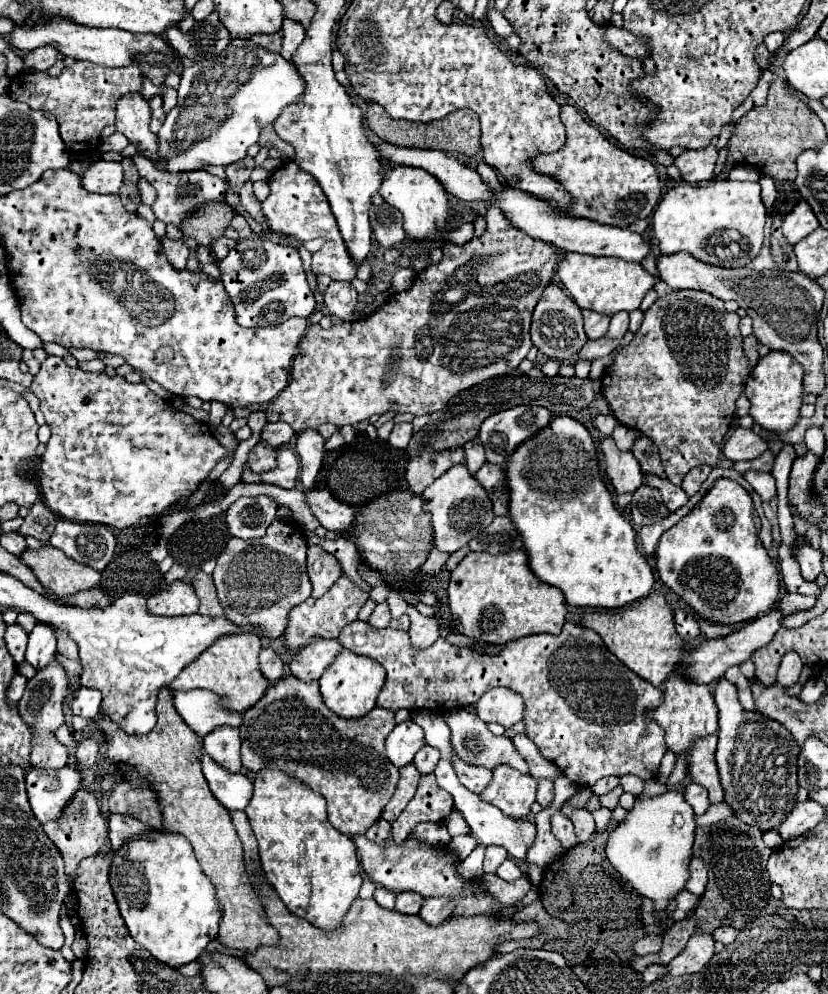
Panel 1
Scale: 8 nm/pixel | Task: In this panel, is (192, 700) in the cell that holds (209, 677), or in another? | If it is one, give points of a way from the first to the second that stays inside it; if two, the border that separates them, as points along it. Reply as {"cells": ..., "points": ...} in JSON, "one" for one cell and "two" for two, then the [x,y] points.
{"cells":"two","points":[[173,691],[207,689],[223,698],[223,704],[227,708],[242,714]]}

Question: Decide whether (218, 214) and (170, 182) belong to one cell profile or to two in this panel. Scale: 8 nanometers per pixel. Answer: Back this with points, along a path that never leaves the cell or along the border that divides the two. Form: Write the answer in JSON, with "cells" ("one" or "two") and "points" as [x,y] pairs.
{"cells":"two","points":[[180,228],[184,224],[184,221],[187,221],[192,215],[194,215],[194,213],[197,213],[203,206],[211,204],[227,204]]}

